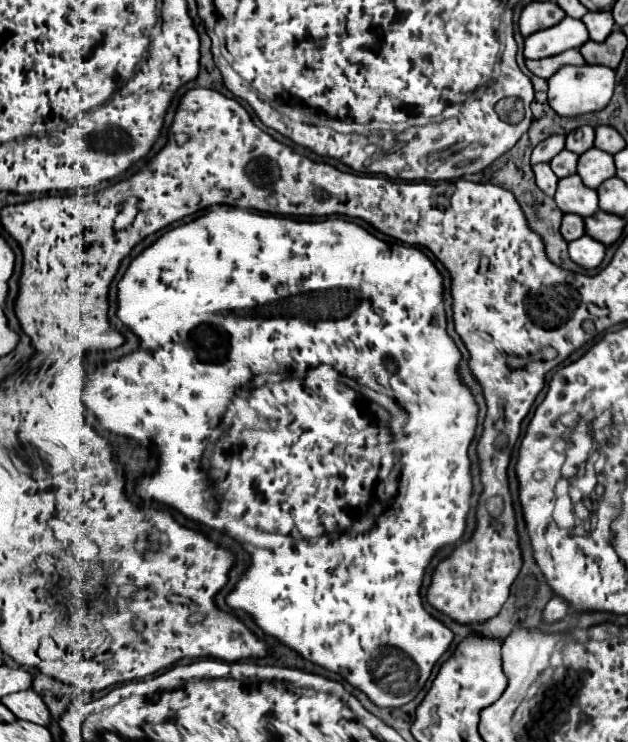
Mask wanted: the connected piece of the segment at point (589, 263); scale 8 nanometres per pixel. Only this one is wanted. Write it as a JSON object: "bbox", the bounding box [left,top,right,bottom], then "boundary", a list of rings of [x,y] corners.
{"bbox":[568,234,606,268],"boundary":[[[588,234],[570,242],[568,250],[570,250],[570,258],[584,268],[596,268],[606,254],[606,246]]]}

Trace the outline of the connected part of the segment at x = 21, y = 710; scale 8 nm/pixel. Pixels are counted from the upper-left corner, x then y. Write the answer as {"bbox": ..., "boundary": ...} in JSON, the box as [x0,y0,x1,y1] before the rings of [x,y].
{"bbox":[2,688,50,726],"boundary":[[[32,688],[4,696],[2,704],[6,708],[10,708],[16,718],[22,718],[22,720],[28,720],[28,722],[34,722],[40,726],[48,726],[48,722],[50,722],[50,712],[48,712],[44,700]]]}

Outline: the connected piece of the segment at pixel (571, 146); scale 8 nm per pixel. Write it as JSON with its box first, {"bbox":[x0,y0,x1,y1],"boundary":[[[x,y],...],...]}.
{"bbox":[566,126,594,154],"boundary":[[[580,126],[578,130],[574,130],[566,136],[566,148],[570,152],[584,154],[592,146],[594,146],[594,128],[592,126]]]}

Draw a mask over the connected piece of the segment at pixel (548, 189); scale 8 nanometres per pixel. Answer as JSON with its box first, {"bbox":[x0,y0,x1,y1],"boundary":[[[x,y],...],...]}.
{"bbox":[532,162,558,196],"boundary":[[[542,162],[542,164],[536,164],[532,166],[534,174],[536,174],[536,184],[540,190],[544,190],[548,196],[554,196],[556,192],[556,184],[558,184],[558,176],[552,172],[550,164],[548,162]]]}

